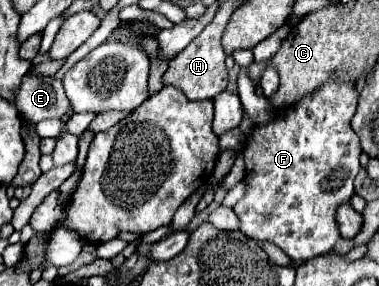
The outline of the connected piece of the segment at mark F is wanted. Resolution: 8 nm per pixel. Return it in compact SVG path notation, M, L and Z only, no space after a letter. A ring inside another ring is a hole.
M330 81L330 83L324 83L312 97L306 97L306 99L302 99L302 101L298 101L298 103L282 109L282 111L278 111L278 115L274 117L272 123L254 129L254 139L250 143L246 143L246 149L244 149L244 161L246 161L246 195L234 205L234 211L240 217L240 231L246 237L250 237L250 239L270 239L272 243L276 243L294 261L312 259L312 257L318 257L318 255L324 255L324 253L332 251L336 239L340 237L340 231L338 231L338 225L336 225L336 219L334 219L336 207L342 201L350 201L350 197L354 193L354 179L356 179L356 175L360 171L360 153L362 153L360 139L354 133L354 129L350 127L350 119L354 117L354 111L356 111L356 101L358 101L358 95L356 95L354 85Z

